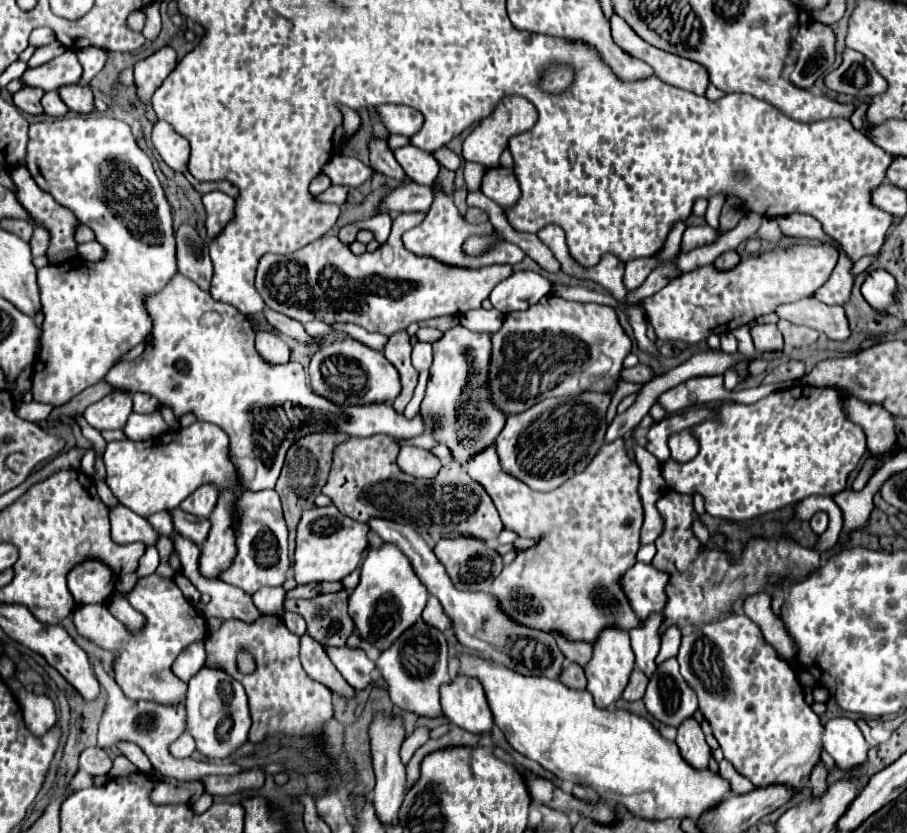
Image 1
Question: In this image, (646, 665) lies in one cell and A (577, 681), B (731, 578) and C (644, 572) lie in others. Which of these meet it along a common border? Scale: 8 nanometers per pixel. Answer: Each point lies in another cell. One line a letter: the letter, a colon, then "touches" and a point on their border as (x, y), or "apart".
A: apart
B: touches (661, 624)
C: touches (652, 612)

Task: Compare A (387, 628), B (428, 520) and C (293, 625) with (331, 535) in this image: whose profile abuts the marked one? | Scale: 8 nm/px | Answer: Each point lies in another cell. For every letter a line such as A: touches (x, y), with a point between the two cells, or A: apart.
A: touches (362, 557)
B: touches (347, 515)
C: apart

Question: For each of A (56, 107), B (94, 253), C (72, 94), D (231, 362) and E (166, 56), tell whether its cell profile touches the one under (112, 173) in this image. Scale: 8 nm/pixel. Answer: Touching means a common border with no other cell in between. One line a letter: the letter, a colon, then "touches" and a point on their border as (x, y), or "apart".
A: touches (58, 117)
B: touches (102, 257)
C: touches (84, 115)
D: touches (146, 305)
E: apart

